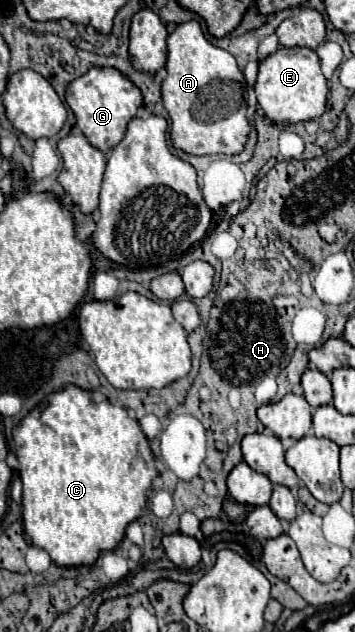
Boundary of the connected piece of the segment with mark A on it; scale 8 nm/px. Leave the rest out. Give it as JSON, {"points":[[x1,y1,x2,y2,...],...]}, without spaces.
{"points":[[187,21,167,39,167,77,161,85,163,105,171,117,171,141,177,149,191,155,239,155,251,133,247,119,247,81,235,57,213,45,199,21]]}

